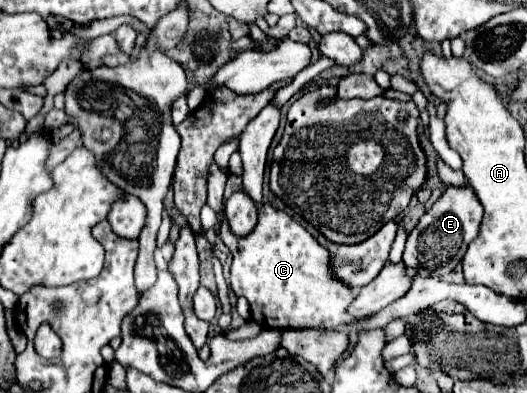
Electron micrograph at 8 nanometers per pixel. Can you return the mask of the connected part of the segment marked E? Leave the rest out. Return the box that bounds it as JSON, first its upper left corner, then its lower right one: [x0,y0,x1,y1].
[403,186,483,276]

